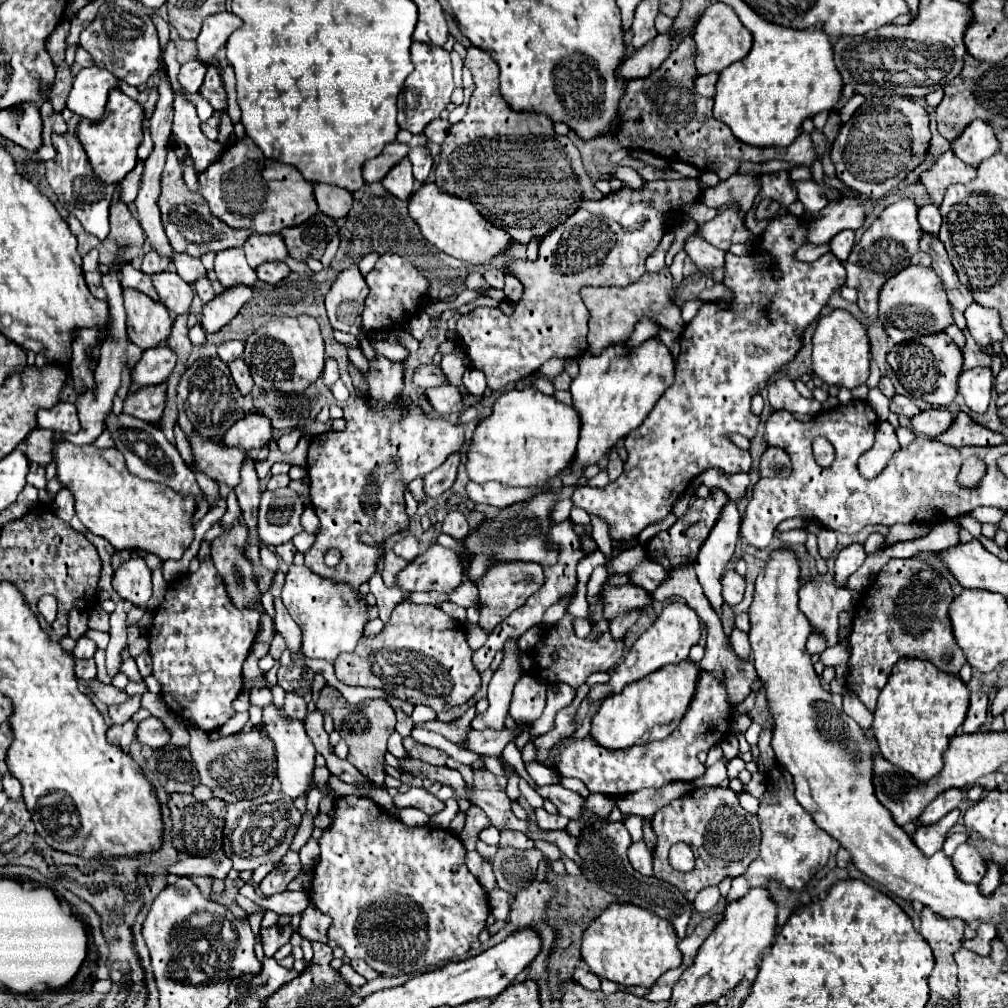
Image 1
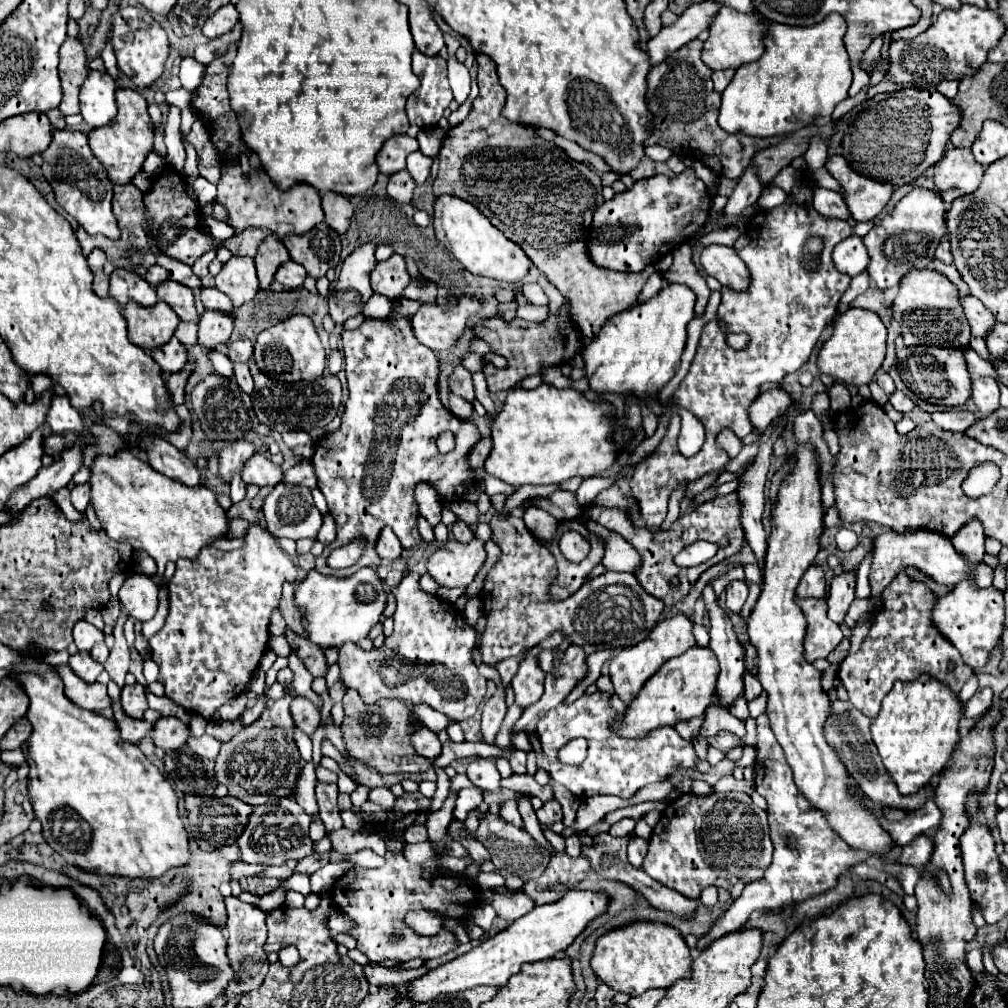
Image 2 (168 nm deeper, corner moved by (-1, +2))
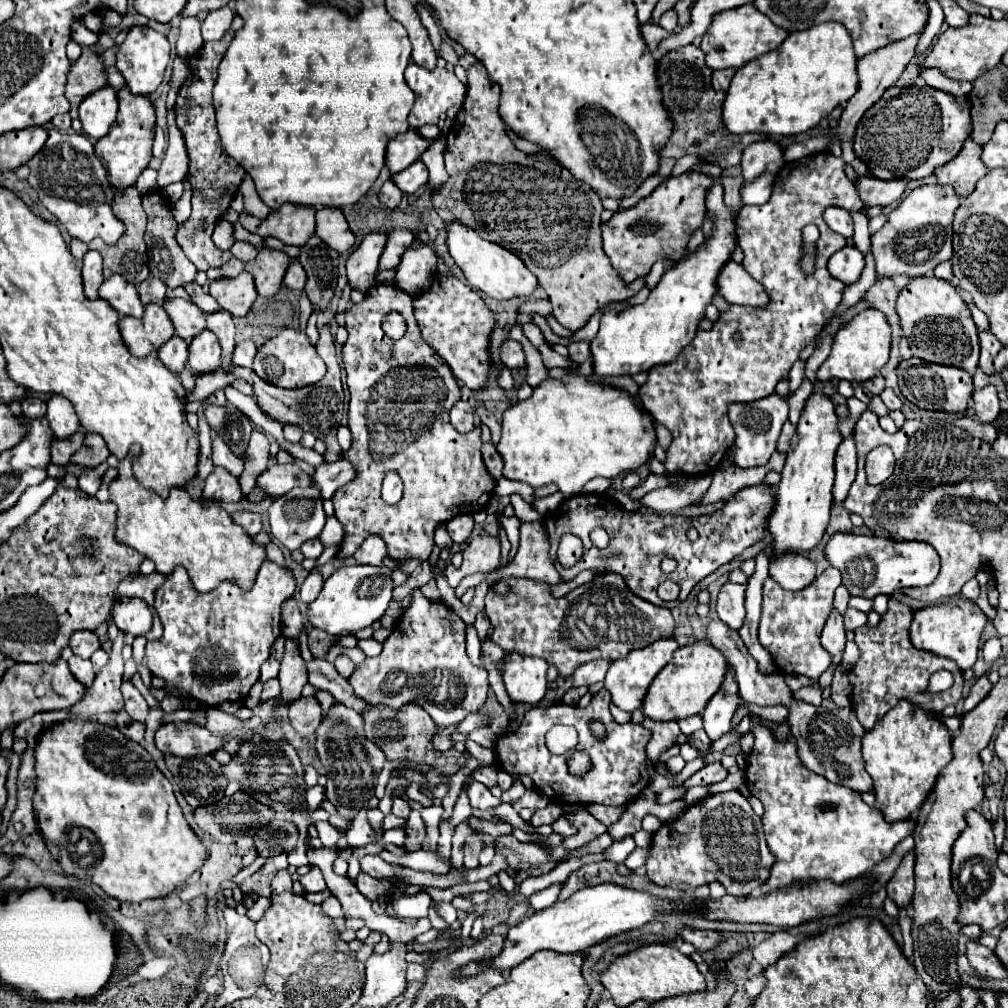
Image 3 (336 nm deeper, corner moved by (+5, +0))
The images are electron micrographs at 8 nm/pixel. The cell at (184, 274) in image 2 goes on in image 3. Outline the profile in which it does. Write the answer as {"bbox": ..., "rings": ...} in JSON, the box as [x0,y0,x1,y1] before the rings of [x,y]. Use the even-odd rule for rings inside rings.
{"bbox":[183,282,221,314],"rings":[[[191,282],[191,284],[185,284],[183,288],[185,288],[187,294],[191,296],[191,300],[201,308],[201,312],[205,312],[205,314],[213,314],[213,312],[219,312],[219,310],[221,310],[219,304],[215,304],[215,300],[213,300],[209,294],[205,294],[203,288],[201,288],[199,284]]]}

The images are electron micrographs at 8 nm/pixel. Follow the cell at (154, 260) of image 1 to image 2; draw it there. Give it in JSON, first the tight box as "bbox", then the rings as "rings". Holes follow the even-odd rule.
{"bbox":[145,266,167,286],"rings":[[[151,266],[149,270],[147,270],[147,274],[145,274],[145,280],[149,282],[149,284],[153,284],[153,286],[157,286],[159,282],[163,282],[167,278],[167,270],[163,268],[163,266]]]}

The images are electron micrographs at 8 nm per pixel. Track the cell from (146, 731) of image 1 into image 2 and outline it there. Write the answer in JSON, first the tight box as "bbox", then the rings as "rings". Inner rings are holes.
{"bbox":[151,718,189,752],"rings":[[[159,718],[153,724],[151,730],[151,738],[155,742],[155,746],[163,748],[165,752],[177,750],[179,746],[183,746],[189,738],[189,728],[187,724],[183,724],[179,718]]]}

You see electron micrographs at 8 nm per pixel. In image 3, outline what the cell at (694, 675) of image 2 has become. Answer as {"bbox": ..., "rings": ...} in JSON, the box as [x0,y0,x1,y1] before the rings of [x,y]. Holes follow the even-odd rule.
{"bbox":[643,640,729,720],"rings":[[[699,640],[675,650],[673,660],[655,676],[645,702],[643,712],[651,720],[681,720],[703,712],[707,702],[719,690],[725,672],[729,668],[727,658],[713,648],[709,640]]]}

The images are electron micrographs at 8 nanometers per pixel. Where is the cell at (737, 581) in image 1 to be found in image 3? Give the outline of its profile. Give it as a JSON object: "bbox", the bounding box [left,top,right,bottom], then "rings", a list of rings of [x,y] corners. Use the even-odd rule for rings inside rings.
{"bbox":[717,582,747,630],"rings":[[[727,582],[719,592],[717,614],[731,630],[739,630],[743,626],[743,620],[745,620],[745,590],[747,590],[745,584]]]}

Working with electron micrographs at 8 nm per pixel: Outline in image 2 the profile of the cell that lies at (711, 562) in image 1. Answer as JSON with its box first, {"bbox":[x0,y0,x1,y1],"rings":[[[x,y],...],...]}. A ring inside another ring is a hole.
{"bbox":[703,584,745,708],"rings":[[[707,584],[703,589],[703,600],[707,604],[709,618],[711,618],[711,630],[709,630],[711,644],[709,644],[709,648],[713,650],[713,654],[717,656],[717,662],[721,666],[721,672],[719,672],[719,678],[717,678],[717,696],[719,696],[719,704],[727,708],[743,692],[743,674],[745,674],[745,658],[743,656],[745,656],[745,652],[743,652],[743,646],[739,644],[739,640],[735,636],[733,622],[727,616],[727,612],[721,608],[719,596],[715,594],[711,584]]]}

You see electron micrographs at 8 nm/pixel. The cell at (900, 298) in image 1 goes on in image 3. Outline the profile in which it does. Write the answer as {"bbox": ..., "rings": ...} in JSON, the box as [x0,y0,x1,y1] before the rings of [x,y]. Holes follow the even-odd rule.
{"bbox":[897,278,979,376],"rings":[[[913,278],[897,298],[897,314],[901,318],[903,336],[911,344],[913,356],[929,364],[955,366],[971,376],[979,362],[979,338],[977,326],[971,318],[967,302],[961,298],[955,286],[939,278]]]}

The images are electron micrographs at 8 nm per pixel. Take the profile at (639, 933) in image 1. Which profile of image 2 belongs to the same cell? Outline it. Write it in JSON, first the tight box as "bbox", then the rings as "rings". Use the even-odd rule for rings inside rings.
{"bbox":[591,920,691,996],"rings":[[[637,920],[599,936],[591,956],[593,972],[617,992],[639,996],[649,988],[669,988],[675,980],[691,974],[691,950],[679,930],[661,922]]]}

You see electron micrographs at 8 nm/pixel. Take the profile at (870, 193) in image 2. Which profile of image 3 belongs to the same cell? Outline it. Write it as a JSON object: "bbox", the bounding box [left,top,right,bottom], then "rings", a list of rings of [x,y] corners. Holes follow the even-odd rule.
{"bbox":[855,176,907,206],"rings":[[[863,176],[863,178],[857,180],[855,186],[857,186],[859,196],[865,204],[869,204],[869,206],[889,206],[903,196],[907,182],[905,180],[879,180],[879,178]]]}

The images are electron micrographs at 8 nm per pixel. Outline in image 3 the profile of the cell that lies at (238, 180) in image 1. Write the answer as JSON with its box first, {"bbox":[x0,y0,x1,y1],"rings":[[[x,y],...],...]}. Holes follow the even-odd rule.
{"bbox":[239,204,317,246],"rings":[[[283,204],[279,210],[273,210],[267,220],[259,220],[243,212],[239,216],[239,222],[243,224],[243,228],[261,238],[273,236],[285,244],[301,246],[315,232],[315,212],[317,210],[309,206]]]}

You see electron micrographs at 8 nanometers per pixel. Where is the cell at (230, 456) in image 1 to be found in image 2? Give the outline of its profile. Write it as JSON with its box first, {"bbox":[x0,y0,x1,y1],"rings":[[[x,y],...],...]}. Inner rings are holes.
{"bbox":[241,454,283,486],"rings":[[[253,454],[243,470],[241,470],[241,478],[245,484],[255,484],[255,486],[275,486],[281,482],[283,472],[279,466],[275,466],[267,456],[263,454]]]}

